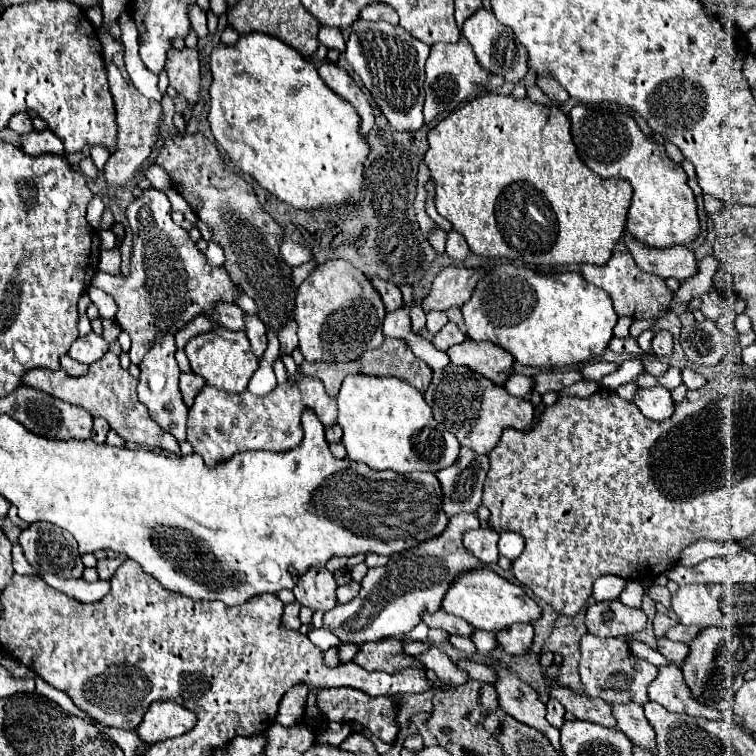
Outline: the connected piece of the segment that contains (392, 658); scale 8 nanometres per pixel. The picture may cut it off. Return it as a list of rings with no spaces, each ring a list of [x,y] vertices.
[[[393,638],[361,644],[361,650],[353,662],[365,670],[385,670],[385,672],[419,666],[419,662],[415,662],[411,656],[403,654],[401,642]]]

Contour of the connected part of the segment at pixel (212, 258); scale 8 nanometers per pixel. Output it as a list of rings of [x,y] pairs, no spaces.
[[[209,242],[209,248],[207,248],[207,264],[209,266],[219,266],[219,262],[223,262],[223,250],[221,246],[215,246],[215,242]]]

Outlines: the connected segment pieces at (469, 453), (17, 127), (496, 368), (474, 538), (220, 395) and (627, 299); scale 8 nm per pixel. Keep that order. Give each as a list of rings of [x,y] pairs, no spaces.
[[[461,448],[457,462],[437,472],[437,478],[443,488],[443,506],[449,516],[455,516],[461,512],[477,512],[477,508],[481,506],[481,490],[483,490],[487,472],[489,472],[489,456],[477,454],[471,448]]]
[[[17,112],[17,114],[13,114],[13,116],[9,118],[9,122],[7,122],[7,128],[11,128],[11,130],[17,132],[17,134],[27,134],[27,132],[33,130],[31,118],[29,118],[27,112]]]
[[[465,340],[463,344],[449,348],[447,354],[451,358],[451,364],[469,366],[471,370],[485,374],[485,378],[501,386],[513,374],[513,364],[515,364],[513,354],[501,350],[501,346],[495,346],[493,342]]]
[[[477,528],[477,530],[467,530],[463,534],[463,546],[467,552],[471,552],[475,558],[479,558],[483,564],[495,564],[497,562],[497,540],[499,534]]]
[[[299,374],[295,382],[277,386],[267,396],[255,396],[247,390],[241,394],[229,394],[213,386],[205,386],[189,410],[187,440],[195,452],[205,458],[207,466],[215,466],[217,462],[231,458],[241,450],[285,452],[303,440],[301,414],[307,408],[315,412],[325,428],[337,424],[337,400],[329,396],[323,382],[313,376]]]
[[[623,238],[615,244],[613,254],[609,258],[607,264],[603,266],[595,266],[595,264],[581,264],[581,274],[587,282],[603,288],[615,306],[617,316],[629,316],[629,318],[655,318],[655,316],[663,316],[667,312],[667,306],[671,302],[673,292],[665,286],[663,278],[655,278],[653,274],[647,274],[643,270],[637,268],[631,252],[627,250]]]

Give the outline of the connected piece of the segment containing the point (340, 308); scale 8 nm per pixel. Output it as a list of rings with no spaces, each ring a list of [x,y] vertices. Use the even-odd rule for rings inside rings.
[[[345,260],[319,264],[297,288],[295,302],[299,350],[307,362],[351,362],[383,344],[381,326],[387,310],[381,296],[369,278]]]

